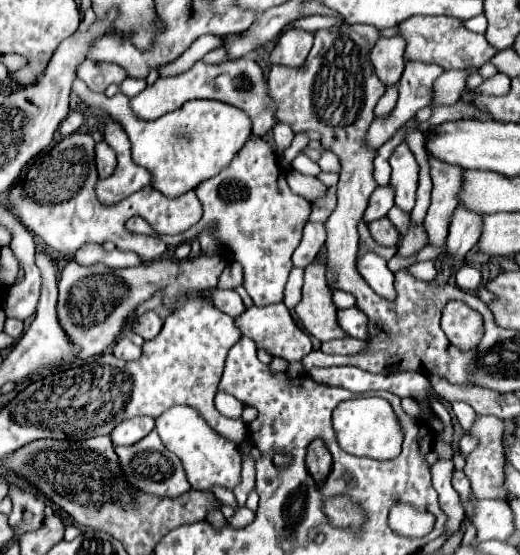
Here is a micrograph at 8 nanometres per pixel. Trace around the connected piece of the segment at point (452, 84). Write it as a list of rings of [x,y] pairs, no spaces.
[[[465,69],[465,71],[443,71],[443,75],[435,81],[435,93],[431,107],[439,105],[455,105],[459,101],[461,91],[465,89],[465,77],[469,73],[477,73],[477,69]]]

